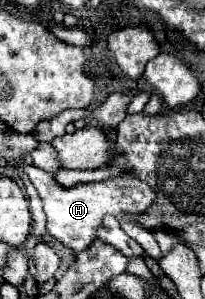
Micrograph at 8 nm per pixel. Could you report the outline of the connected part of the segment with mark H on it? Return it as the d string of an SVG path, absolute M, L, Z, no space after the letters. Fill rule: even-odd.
M20 164L22 170L26 170L26 174L30 176L34 188L38 190L42 202L44 202L44 212L46 212L46 230L50 236L54 236L56 240L60 240L66 248L74 250L74 252L82 252L86 250L94 240L96 240L96 230L102 226L104 216L116 216L118 222L122 222L120 216L130 216L134 222L138 220L138 216L142 212L146 212L150 208L150 204L154 204L154 190L138 180L138 176L120 176L120 178L110 178L104 182L92 182L92 184L76 184L72 188L64 188L60 186L52 174L36 168L36 166L28 166L28 164Z

